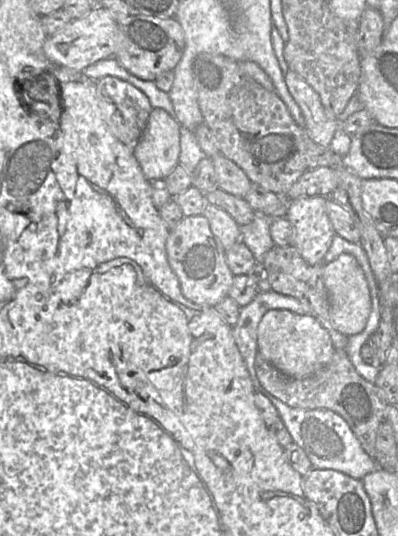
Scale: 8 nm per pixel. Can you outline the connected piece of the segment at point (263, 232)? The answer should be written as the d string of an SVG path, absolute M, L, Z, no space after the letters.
M255 214L249 224L240 226L240 240L249 248L256 262L263 263L266 253L275 245L270 235L270 220Z

